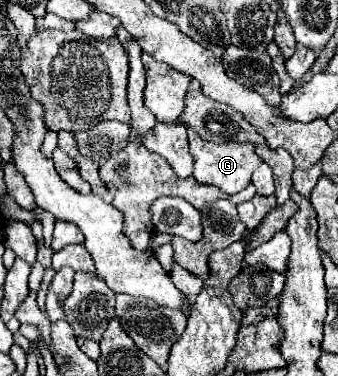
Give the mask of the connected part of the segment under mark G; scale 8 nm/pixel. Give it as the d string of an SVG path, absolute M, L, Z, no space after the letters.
M192 129L188 131L188 139L190 139L190 153L196 157L194 179L198 183L204 183L204 185L216 185L218 189L222 189L228 195L234 195L234 193L242 191L246 185L250 185L252 171L262 163L262 159L254 153L252 143L222 143L222 145L216 145L216 143L202 141Z

